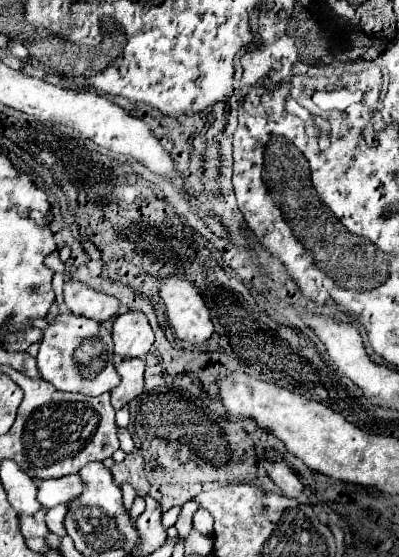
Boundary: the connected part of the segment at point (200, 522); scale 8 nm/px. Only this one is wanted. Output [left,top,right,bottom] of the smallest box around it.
[194,507,212,537]

